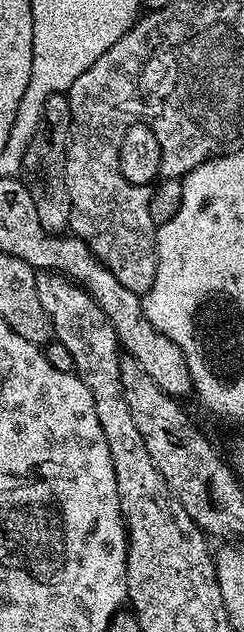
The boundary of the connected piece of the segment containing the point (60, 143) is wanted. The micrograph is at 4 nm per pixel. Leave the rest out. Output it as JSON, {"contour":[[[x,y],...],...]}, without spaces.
{"contour":[[[65,95],[49,96],[40,109],[32,142],[24,150],[24,162],[20,179],[28,194],[32,194],[32,206],[36,206],[36,218],[48,234],[62,234],[70,226],[70,199],[66,185],[66,148],[70,145],[70,102]]]}

